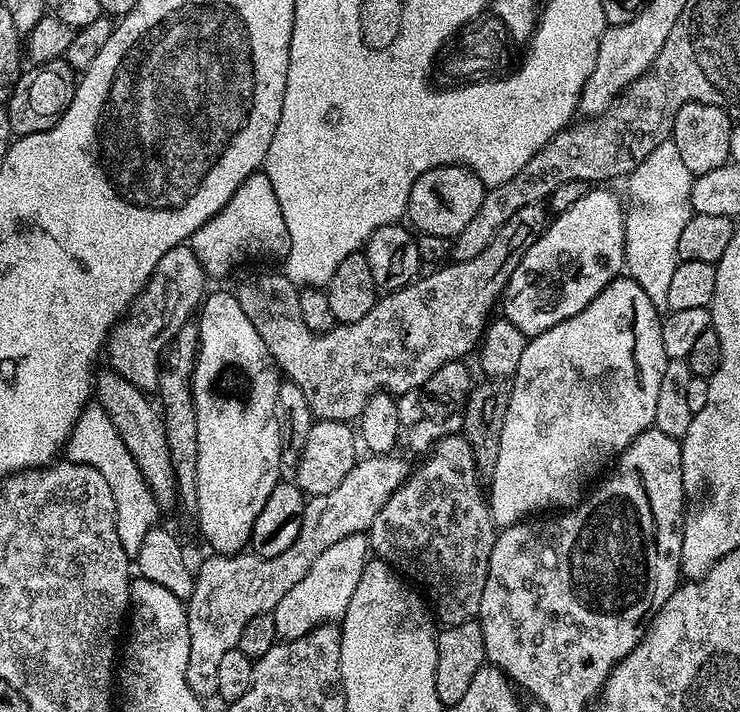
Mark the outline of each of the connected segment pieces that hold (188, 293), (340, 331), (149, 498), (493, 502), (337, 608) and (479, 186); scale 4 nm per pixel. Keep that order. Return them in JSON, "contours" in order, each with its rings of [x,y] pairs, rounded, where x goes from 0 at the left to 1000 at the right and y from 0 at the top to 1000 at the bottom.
{"contours":[[[[246,341],[224,351],[200,400],[146,469],[143,500],[146,494],[150,521],[170,531],[170,537],[189,545],[196,553],[204,552],[214,537],[222,490],[231,483],[241,463],[246,463],[246,458],[261,448],[278,414],[276,393],[276,375],[268,368],[258,346]]],[[[734,285],[705,289],[705,295],[693,301],[689,312],[684,312],[684,317],[668,329],[668,340],[662,340],[651,357],[642,358],[634,367],[601,369],[593,379],[580,381],[584,382],[580,388],[569,386],[547,404],[515,414],[500,441],[484,447],[484,452],[455,454],[443,466],[422,466],[414,452],[408,452],[403,431],[405,404],[382,381],[341,388],[326,396],[324,406],[318,406],[316,414],[332,447],[338,447],[343,463],[349,463],[354,480],[359,480],[359,492],[365,492],[374,518],[408,548],[423,586],[427,590],[476,593],[491,581],[495,565],[511,548],[518,546],[526,553],[561,552],[573,544],[576,531],[581,531],[586,520],[603,514],[603,508],[627,506],[631,494],[645,493],[666,442],[665,431],[669,427],[672,431],[680,417],[681,404],[689,396],[700,368],[705,368],[709,351],[735,327],[742,313],[743,298]]],[[[120,566],[109,579],[103,597],[97,600],[97,608],[92,611],[89,640],[103,652],[115,652],[132,660],[132,666],[143,671],[149,688],[154,688],[154,716],[165,772],[170,772],[170,778],[181,784],[188,778],[188,768],[192,767],[199,747],[212,740],[215,730],[211,729],[219,723],[219,715],[211,706],[203,683],[197,683],[197,671],[192,671],[192,660],[186,660],[181,643],[176,643],[176,632],[170,632],[170,621],[165,621],[159,604],[154,604],[154,593],[149,593],[143,576],[138,576],[135,567]]],[[[834,390],[807,413],[797,430],[715,476],[700,520],[689,529],[689,570],[684,570],[684,593],[678,593],[673,654],[662,670],[662,718],[672,743],[726,722],[778,712],[796,681],[849,631],[851,621],[885,597],[889,542],[904,508],[900,492],[895,492],[893,448],[862,396]]],[[[491,747],[473,750],[473,756],[461,756],[445,767],[414,801],[414,812],[389,830],[369,857],[370,885],[380,900],[408,896],[436,876],[464,872],[468,851],[473,851],[473,840],[478,840],[478,827],[484,824],[484,812],[489,812],[489,801],[500,785],[500,758]]],[[[623,230],[582,236],[562,251],[554,267],[550,308],[557,308],[555,319],[568,326],[616,334],[651,288],[655,268],[657,260],[634,236],[627,236]]]]}

